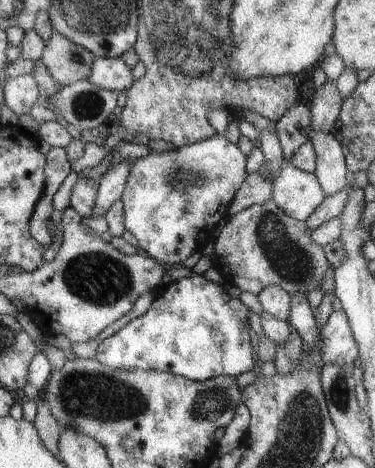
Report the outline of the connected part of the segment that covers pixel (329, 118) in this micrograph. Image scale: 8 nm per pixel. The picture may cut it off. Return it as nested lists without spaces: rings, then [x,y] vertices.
[[[327,80],[316,89],[310,104],[310,128],[315,132],[332,132],[342,105],[343,97],[336,82]]]

